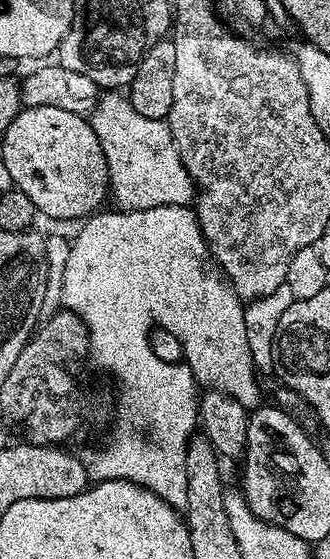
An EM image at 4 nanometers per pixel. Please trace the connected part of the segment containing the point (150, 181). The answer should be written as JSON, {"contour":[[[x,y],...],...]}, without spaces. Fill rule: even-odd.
{"contour":[[[118,91],[103,92],[98,98],[93,113],[89,114],[88,120],[100,139],[109,177],[108,189],[112,194],[112,199],[114,195],[114,201],[118,204],[115,206],[119,210],[151,209],[165,205],[189,206],[195,200],[194,180],[188,175],[176,151],[176,143],[172,139],[170,126],[166,121],[144,119],[144,115],[140,115],[132,107],[129,96]]]}

